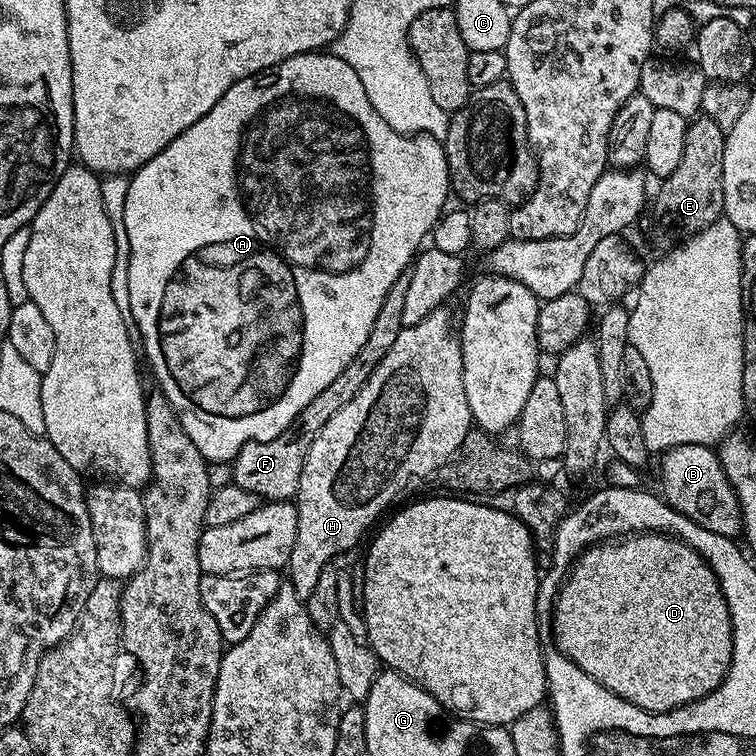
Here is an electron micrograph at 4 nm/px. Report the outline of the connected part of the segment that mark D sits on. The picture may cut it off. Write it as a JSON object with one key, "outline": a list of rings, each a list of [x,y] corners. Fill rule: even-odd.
{"outline":[[[642,532],[585,547],[576,557],[572,567],[567,569],[560,592],[554,597],[554,604],[556,604],[555,647],[565,652],[586,674],[590,674],[590,678],[606,686],[606,690],[618,694],[626,702],[647,712],[673,712],[675,708],[681,708],[684,704],[701,700],[723,682],[728,667],[732,665],[732,619],[726,606],[726,598],[722,594],[722,586],[718,586],[718,578],[714,570],[710,570],[707,562],[686,541],[675,534]]]}

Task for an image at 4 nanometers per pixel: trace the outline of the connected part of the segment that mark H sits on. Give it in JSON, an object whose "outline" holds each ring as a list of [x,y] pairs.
{"outline":[[[444,306],[435,308],[422,318],[422,322],[402,329],[394,346],[386,350],[386,358],[378,362],[362,390],[358,390],[358,394],[354,394],[354,398],[350,398],[350,402],[346,402],[346,406],[322,426],[318,438],[314,438],[294,497],[298,538],[294,538],[294,550],[290,550],[286,565],[287,583],[294,586],[294,594],[298,594],[300,600],[307,602],[310,590],[314,590],[318,582],[318,574],[333,563],[335,556],[350,551],[364,535],[369,535],[368,527],[385,515],[384,507],[411,480],[436,474],[452,459],[466,434],[474,428],[470,402],[466,402],[466,386],[462,382],[460,337],[454,331],[454,324],[452,328],[452,316],[448,310]]]}

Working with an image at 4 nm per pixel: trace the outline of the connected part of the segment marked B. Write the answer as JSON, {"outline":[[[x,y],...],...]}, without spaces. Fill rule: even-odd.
{"outline":[[[707,444],[678,446],[663,453],[659,460],[660,484],[664,487],[662,495],[668,505],[698,522],[698,526],[714,530],[714,534],[736,538],[743,533],[744,519],[738,494],[734,486],[730,486],[730,478],[726,478],[726,470],[715,447]]]}

